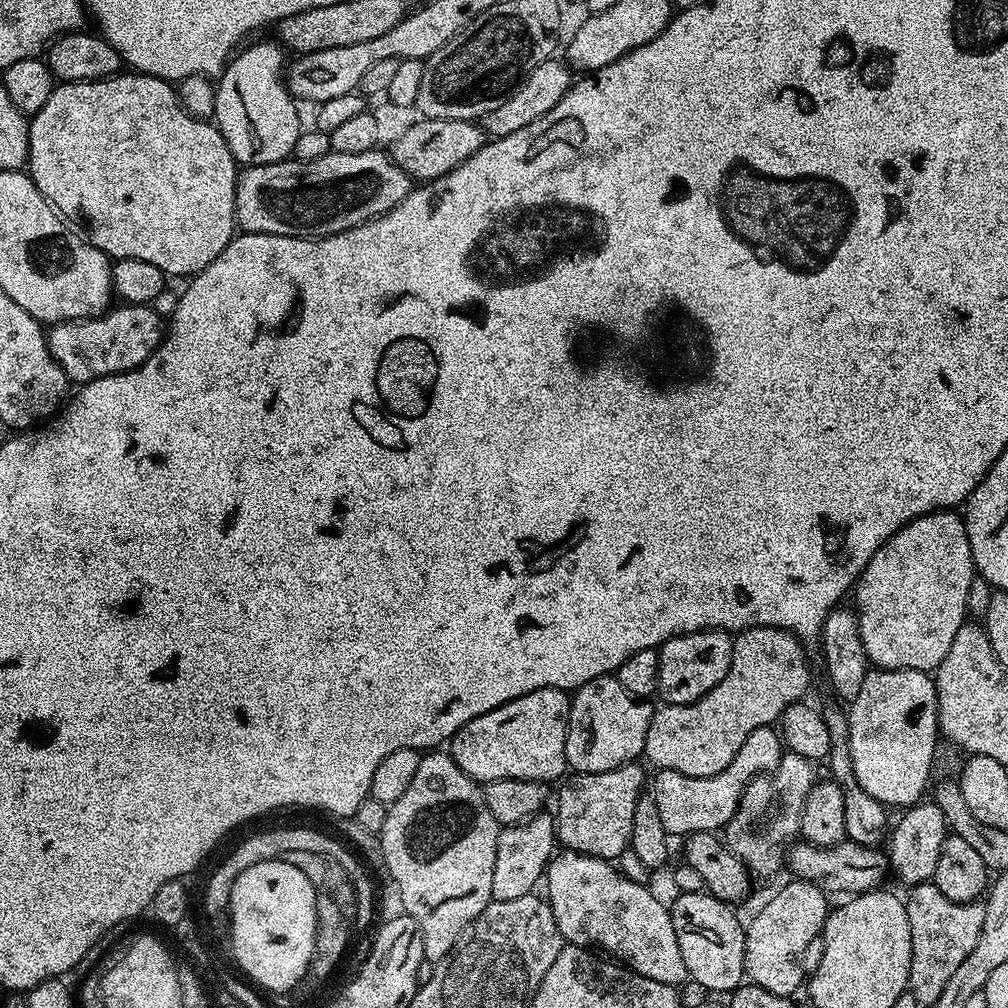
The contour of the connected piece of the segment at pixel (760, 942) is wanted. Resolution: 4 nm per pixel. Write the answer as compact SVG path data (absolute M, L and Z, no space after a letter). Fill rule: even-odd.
M789 879L785 888L780 888L760 908L760 913L746 924L744 941L744 970L753 984L770 990L779 996L797 995L806 980L804 955L812 943L817 943L823 933L824 923L830 911L829 897L824 889L808 880ZM828 899L828 900L827 900Z

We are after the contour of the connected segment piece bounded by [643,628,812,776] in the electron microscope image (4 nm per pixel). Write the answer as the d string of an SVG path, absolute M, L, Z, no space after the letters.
M785 628L744 629L732 641L732 665L726 670L726 678L722 678L710 694L702 694L698 702L664 704L653 711L650 730L646 730L643 759L649 760L653 769L665 768L687 776L713 776L726 770L726 766L734 762L734 754L742 750L742 742L746 742L754 730L775 725L790 705L805 699L812 672L808 669L804 648L802 641Z

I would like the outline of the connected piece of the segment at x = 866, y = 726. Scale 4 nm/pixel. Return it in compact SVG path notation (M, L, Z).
M876 668L869 671L862 682L862 690L847 705L848 757L854 766L858 786L880 804L911 806L921 799L929 787L928 775L932 772L932 759L936 756L936 740L940 727L940 711L936 697L936 681L927 672L918 670L890 670Z

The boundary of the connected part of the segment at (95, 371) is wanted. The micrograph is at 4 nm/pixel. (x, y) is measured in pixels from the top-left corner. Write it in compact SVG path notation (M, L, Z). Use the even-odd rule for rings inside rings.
M146 304L119 307L100 316L91 316L89 320L64 320L47 329L50 354L73 385L88 384L103 376L134 370L154 354L164 339L166 324L163 319L160 321L155 307Z

